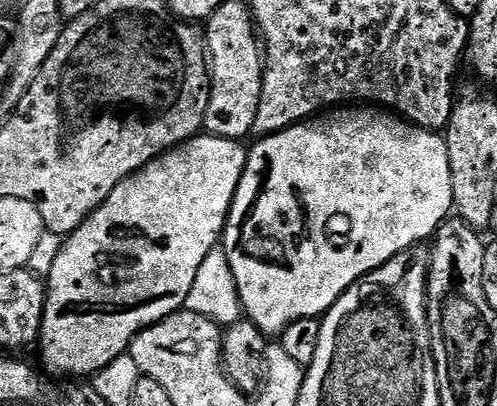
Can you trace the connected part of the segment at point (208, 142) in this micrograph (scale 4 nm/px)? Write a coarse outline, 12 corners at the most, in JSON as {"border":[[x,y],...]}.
{"border":[[199,132],[50,266],[40,347],[90,366],[183,309],[246,167]]}

